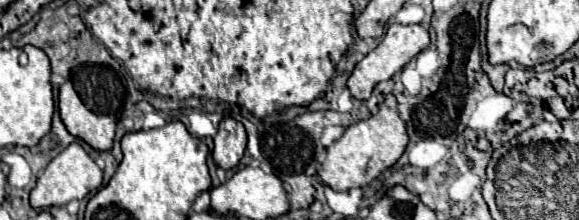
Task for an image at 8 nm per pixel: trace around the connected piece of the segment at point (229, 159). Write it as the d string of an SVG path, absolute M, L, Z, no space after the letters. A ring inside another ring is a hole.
M223 117L219 123L219 131L215 135L215 149L213 149L215 165L225 171L233 169L241 161L245 145L247 145L245 127L231 117Z

